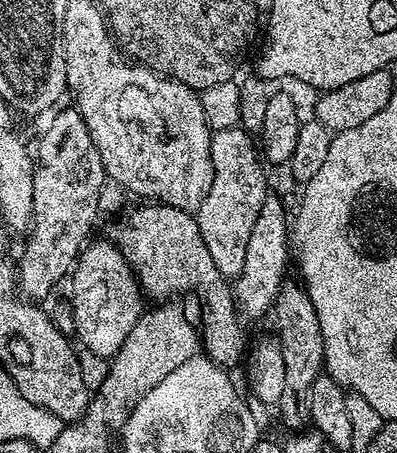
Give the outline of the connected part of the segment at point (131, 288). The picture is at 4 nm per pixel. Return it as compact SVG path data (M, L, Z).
M93 241L92 245L86 246L80 252L71 275L71 313L77 335L87 350L105 359L115 356L145 307L136 274L120 248L115 245L111 249L110 247L107 241Z

